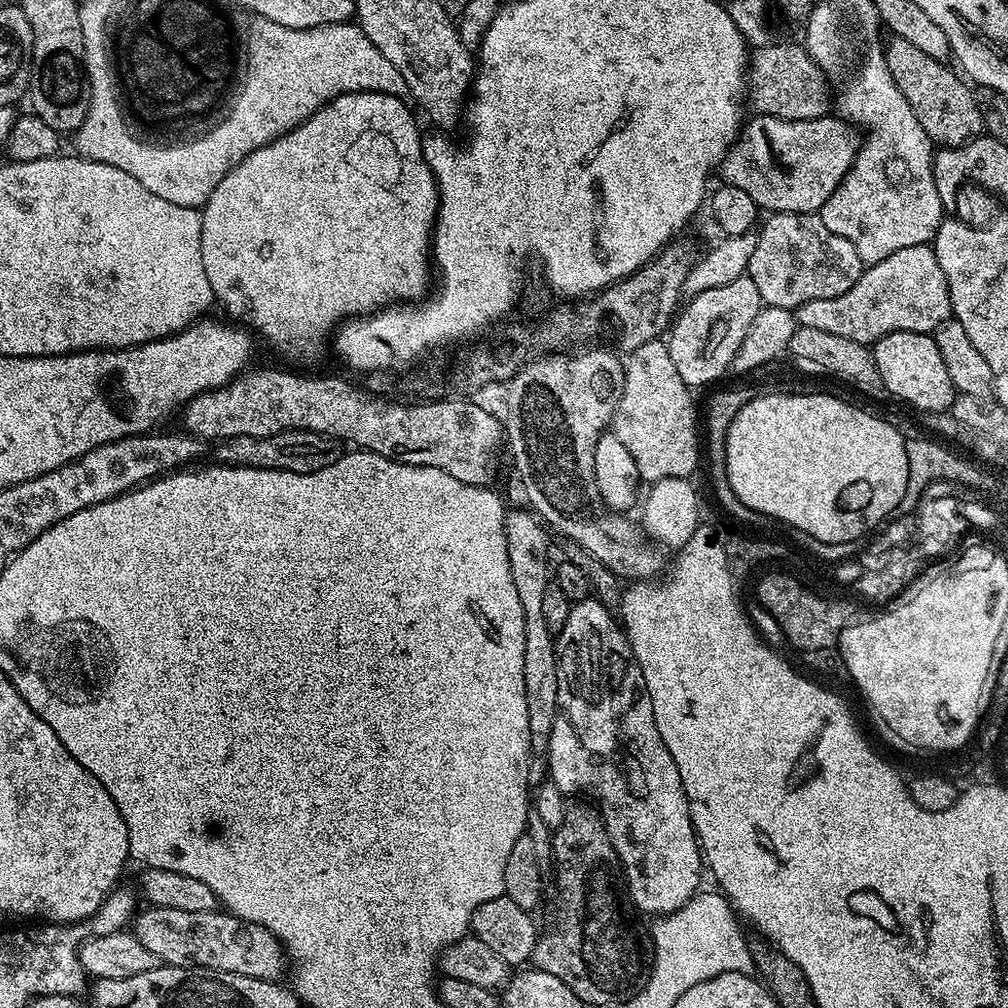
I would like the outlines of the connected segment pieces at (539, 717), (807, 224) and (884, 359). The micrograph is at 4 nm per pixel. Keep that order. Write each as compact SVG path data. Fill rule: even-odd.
M509 511L504 517L504 533L506 554L510 558L510 578L514 578L514 590L518 590L518 602L522 602L524 615L522 682L526 690L526 719L530 721L532 755L536 757L528 766L528 783L539 786L545 783L548 776L547 759L539 760L539 756L543 757L547 753L548 735L554 730L554 718L558 710L558 658L556 636L550 630L550 626L546 626L546 617L542 614L544 591L550 583L547 536L549 533L536 514L528 512Z
M773 212L769 220L759 225L754 254L750 258L747 276L758 286L761 301L769 308L786 308L795 310L811 300L822 298L838 298L838 294L846 294L864 273L865 263L858 258L858 250L832 233L815 212Z
M895 332L876 341L872 357L878 366L886 392L905 400L920 412L944 412L952 407L958 393L950 382L950 370L942 362L942 350L938 350L935 335L926 332Z

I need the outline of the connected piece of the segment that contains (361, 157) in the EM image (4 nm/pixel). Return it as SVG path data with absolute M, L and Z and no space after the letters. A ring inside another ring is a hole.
M351 92L335 96L306 122L285 136L279 136L274 142L254 150L246 159L238 162L238 166L231 168L226 178L214 186L214 194L210 194L200 212L202 266L206 270L206 278L210 278L215 303L221 304L237 325L251 330L259 339L261 336L270 347L277 348L292 360L314 359L316 351L324 344L324 335L349 318L359 318L397 302L419 302L429 295L430 245L432 230L436 226L436 211L440 205L440 192L430 166L424 160L422 132L416 129L416 120L408 106L398 97L381 92Z

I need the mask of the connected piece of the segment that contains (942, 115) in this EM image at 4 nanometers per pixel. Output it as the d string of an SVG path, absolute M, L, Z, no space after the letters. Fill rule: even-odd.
M891 37L889 41L885 45L885 56L891 77L933 145L956 148L981 135L985 129L984 119L971 85L958 72L950 70L947 63L931 58L905 39Z

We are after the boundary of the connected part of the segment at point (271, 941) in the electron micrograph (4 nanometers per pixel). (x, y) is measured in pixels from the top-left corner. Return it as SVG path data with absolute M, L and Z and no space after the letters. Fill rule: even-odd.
M148 906L145 909L145 912L143 909L135 917L134 935L138 938L138 942L142 942L142 946L146 946L146 950L150 950L156 956L161 965L174 968L209 968L219 972L242 974L259 980L279 981L281 979L280 971L284 968L286 952L280 939L270 934L270 930L233 916L227 910L203 912L202 910L170 910L155 906Z

